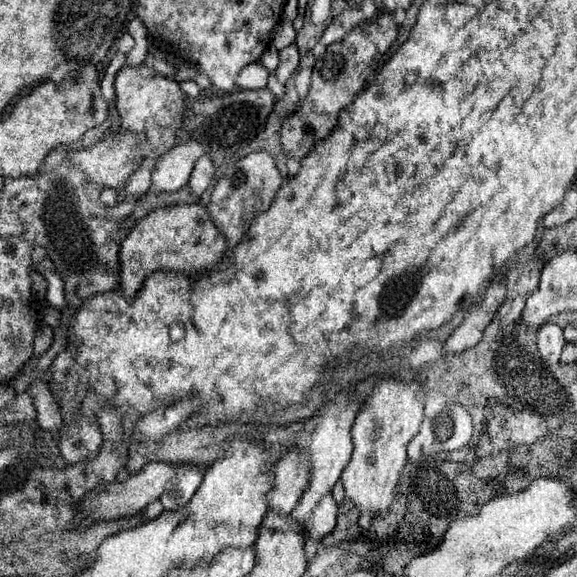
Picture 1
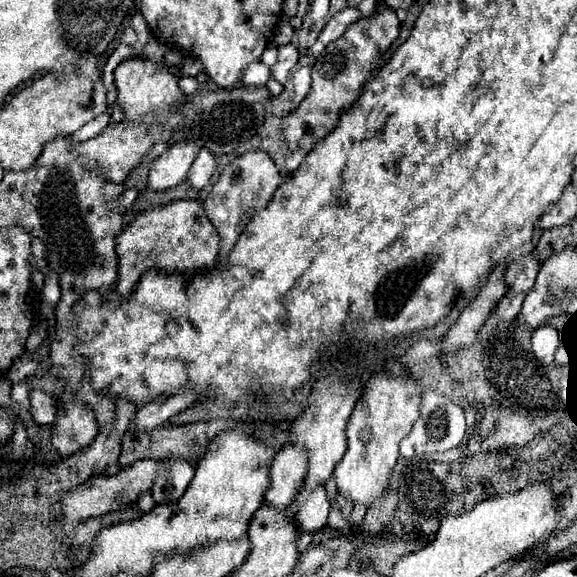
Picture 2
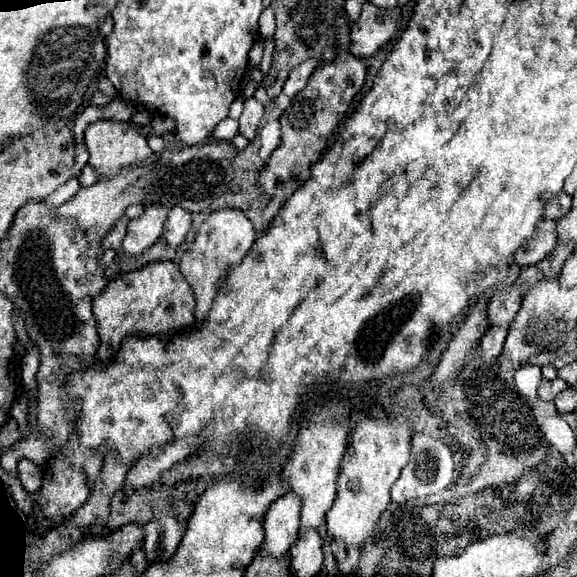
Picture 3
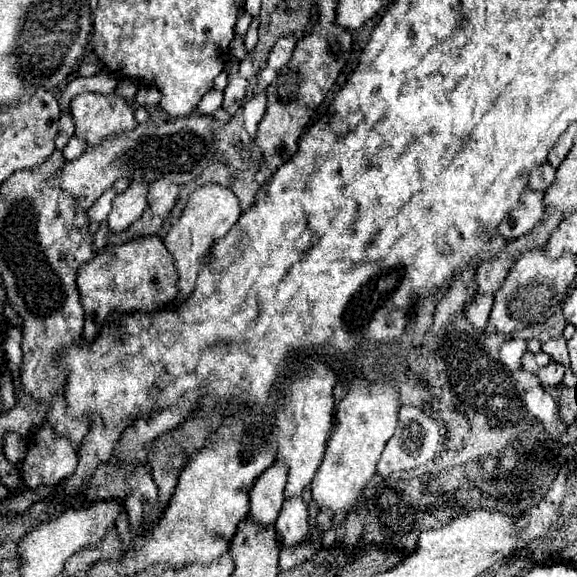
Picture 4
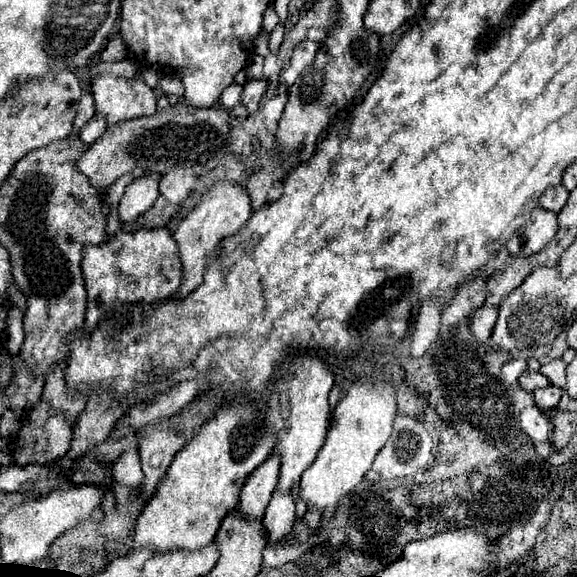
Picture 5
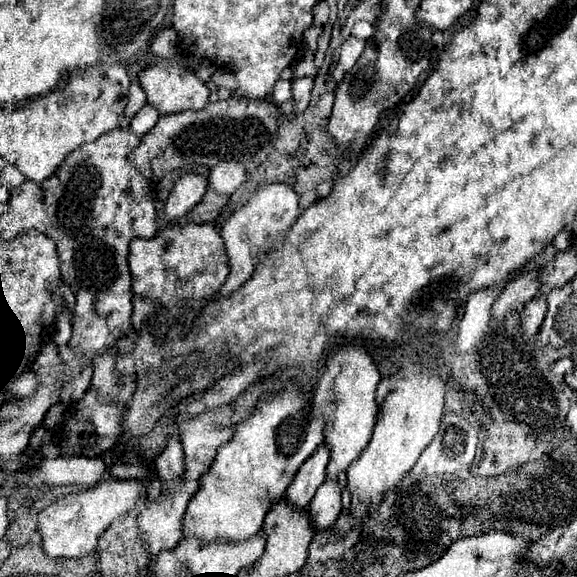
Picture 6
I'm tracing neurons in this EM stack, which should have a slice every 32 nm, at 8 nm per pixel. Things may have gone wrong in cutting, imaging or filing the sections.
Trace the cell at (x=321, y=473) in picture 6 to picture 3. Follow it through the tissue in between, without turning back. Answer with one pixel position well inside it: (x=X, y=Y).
(x=281, y=527)

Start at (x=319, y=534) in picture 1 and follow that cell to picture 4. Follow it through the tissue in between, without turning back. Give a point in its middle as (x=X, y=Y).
(x=292, y=527)

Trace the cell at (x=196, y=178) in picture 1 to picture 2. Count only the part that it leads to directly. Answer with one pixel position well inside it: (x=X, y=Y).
(x=202, y=171)

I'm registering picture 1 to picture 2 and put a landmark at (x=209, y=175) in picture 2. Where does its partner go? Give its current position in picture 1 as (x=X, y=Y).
(x=211, y=181)

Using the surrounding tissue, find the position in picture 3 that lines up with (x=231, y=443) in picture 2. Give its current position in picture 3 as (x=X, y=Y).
(x=220, y=498)

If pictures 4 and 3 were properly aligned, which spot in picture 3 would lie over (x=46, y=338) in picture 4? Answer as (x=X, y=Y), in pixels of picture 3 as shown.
(x=62, y=367)

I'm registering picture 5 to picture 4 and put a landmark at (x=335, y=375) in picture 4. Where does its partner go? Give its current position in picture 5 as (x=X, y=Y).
(x=333, y=377)

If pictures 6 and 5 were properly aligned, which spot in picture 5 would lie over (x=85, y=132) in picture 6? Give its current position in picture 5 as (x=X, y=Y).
(x=36, y=141)

